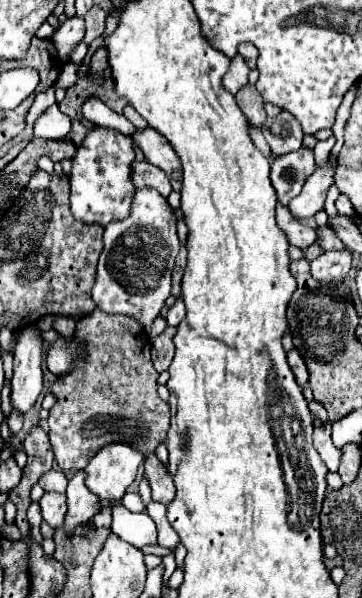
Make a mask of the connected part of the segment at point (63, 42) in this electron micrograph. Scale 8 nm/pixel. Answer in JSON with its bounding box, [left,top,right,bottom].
[51,17,85,63]

